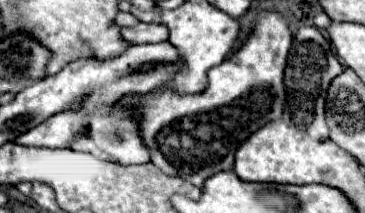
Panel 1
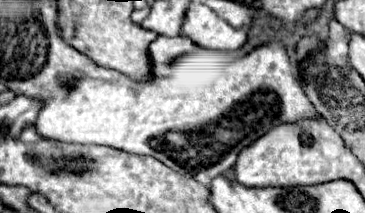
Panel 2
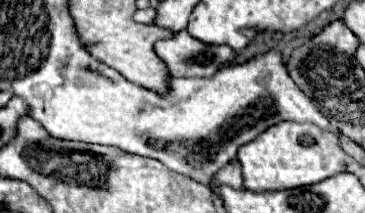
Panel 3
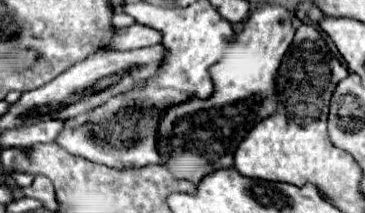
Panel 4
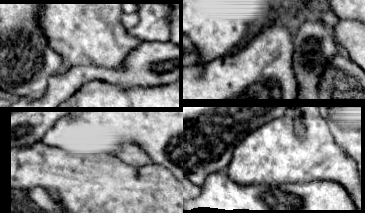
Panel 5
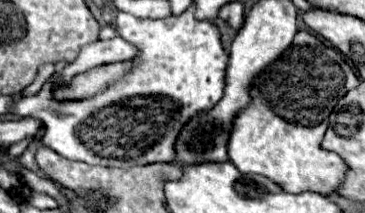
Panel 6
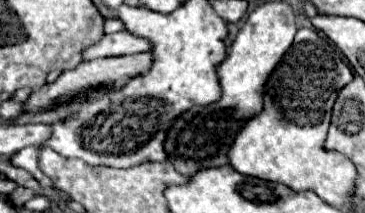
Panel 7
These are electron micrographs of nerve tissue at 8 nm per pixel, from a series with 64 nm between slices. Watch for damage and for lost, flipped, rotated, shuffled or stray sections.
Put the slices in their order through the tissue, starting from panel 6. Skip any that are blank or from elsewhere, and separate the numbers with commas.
6, 7, 4, 1, 5, 2, 3

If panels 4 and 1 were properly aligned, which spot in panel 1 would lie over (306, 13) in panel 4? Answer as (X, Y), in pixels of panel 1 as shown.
(307, 15)

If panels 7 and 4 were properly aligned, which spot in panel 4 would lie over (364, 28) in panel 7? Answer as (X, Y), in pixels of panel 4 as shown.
(363, 26)

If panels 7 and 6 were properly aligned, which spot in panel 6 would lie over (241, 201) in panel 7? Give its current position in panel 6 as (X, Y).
(242, 200)

